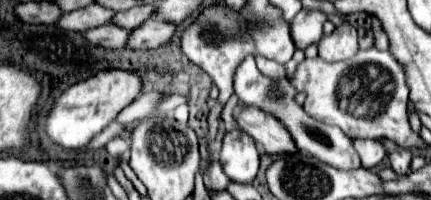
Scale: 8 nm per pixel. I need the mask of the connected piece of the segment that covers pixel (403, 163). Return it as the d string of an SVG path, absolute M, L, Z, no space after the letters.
M380 138L378 140L384 150L386 150L386 156L390 160L390 166L398 172L398 174L404 174L410 170L410 158L412 158L412 152L410 150L404 150L400 146L396 146L396 142L392 140L386 140L386 138Z

